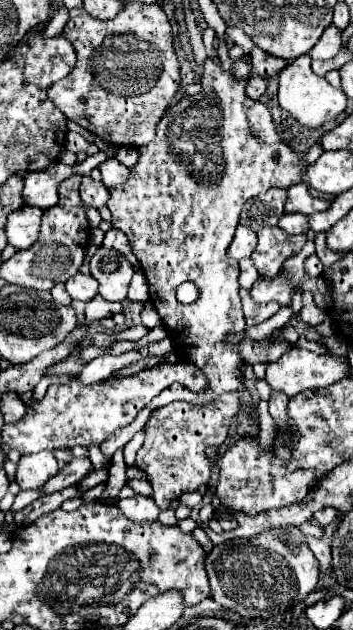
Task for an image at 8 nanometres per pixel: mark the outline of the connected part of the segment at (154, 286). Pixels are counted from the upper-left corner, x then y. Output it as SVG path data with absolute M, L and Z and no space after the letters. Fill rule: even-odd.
M207 59L203 65L201 85L203 85L201 93L193 97L183 97L177 105L169 107L167 113L159 119L155 139L137 149L139 161L135 163L135 169L131 169L131 177L123 185L109 189L111 199L107 201L107 207L113 215L111 225L127 235L131 249L139 259L139 265L149 285L149 297L155 311L159 313L163 325L171 329L179 347L187 349L181 353L181 357L197 363L197 367L205 373L209 385L203 393L193 393L181 383L173 383L167 389L163 389L163 393L153 397L147 409L143 409L143 413L139 413L139 417L135 417L135 421L129 427L115 431L107 441L99 445L101 453L107 459L111 459L119 447L125 447L131 441L131 437L143 429L153 409L165 407L173 401L189 401L195 405L205 405L227 391L239 391L241 409L257 417L255 409L251 407L253 399L245 391L243 379L239 377L239 363L243 359L233 347L223 345L225 341L241 341L243 329L245 329L243 309L237 293L239 267L237 267L237 261L231 261L231 257L227 257L227 247L233 239L235 227L239 225L239 213L245 201L269 191L271 187L287 189L295 185L297 181L301 181L301 171L305 167L299 165L299 155L287 143L283 143L275 133L275 125L269 109L261 101L247 97L245 93L247 79L237 79L233 71L225 71L221 69L219 63L215 63L213 59ZM183 281L197 283L201 293L197 303L183 305L175 299L175 289Z

